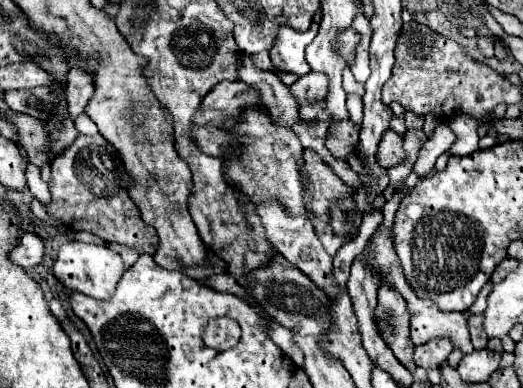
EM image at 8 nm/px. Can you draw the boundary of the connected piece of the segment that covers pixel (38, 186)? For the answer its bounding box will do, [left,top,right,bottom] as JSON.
[26,166,50,204]

